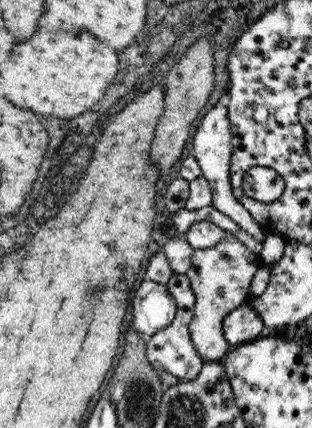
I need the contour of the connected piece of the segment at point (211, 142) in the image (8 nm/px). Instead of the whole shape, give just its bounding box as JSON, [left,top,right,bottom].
[192,95,267,244]

